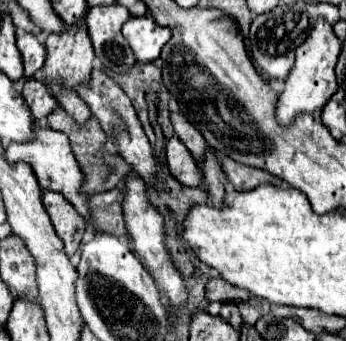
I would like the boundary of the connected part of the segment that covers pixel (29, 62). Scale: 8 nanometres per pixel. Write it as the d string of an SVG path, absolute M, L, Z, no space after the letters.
M34 34L16 36L16 42L18 42L18 48L20 48L22 60L24 60L24 78L28 80L44 66L46 50L44 50L44 44L40 42L40 38L34 36Z

